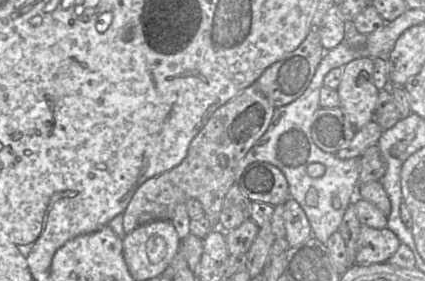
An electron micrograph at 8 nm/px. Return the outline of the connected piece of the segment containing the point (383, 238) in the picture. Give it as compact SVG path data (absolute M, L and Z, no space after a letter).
M362 225L355 256L361 265L387 263L402 242L389 229L373 229Z

